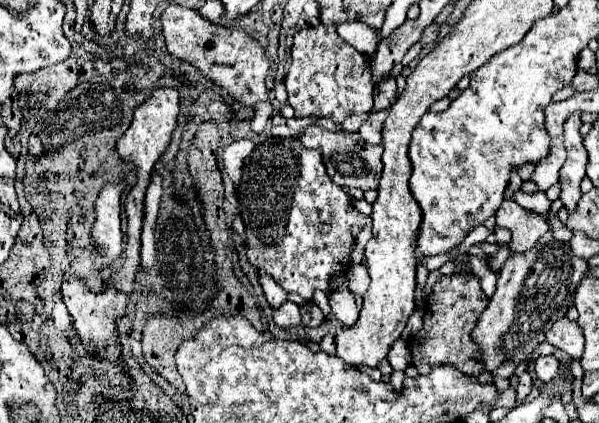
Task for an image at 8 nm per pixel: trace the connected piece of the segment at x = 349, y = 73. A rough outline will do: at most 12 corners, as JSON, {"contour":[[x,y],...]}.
{"contour":[[335,25],[295,35],[285,75],[295,117],[373,109],[365,55]]}

